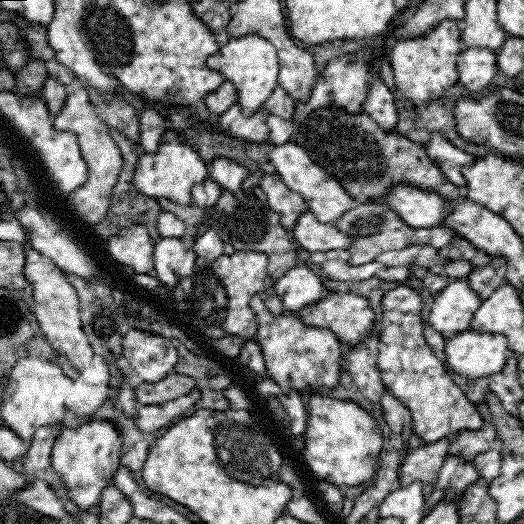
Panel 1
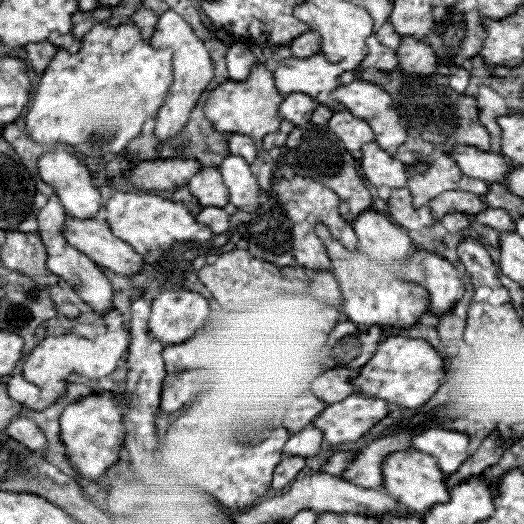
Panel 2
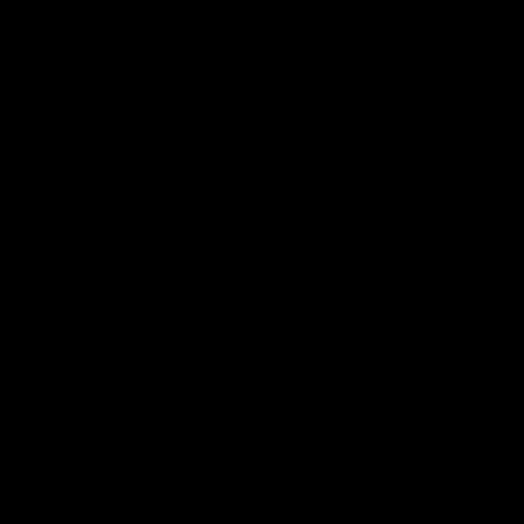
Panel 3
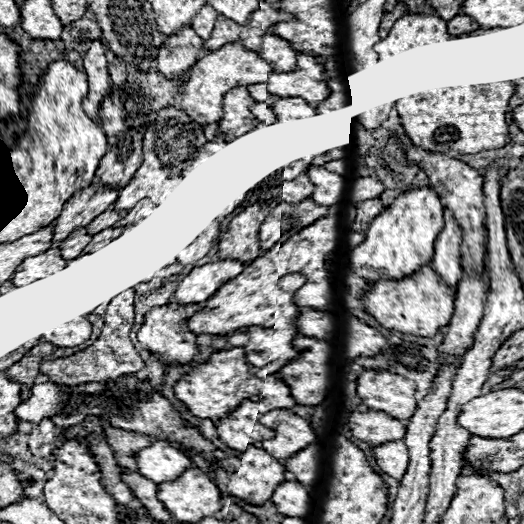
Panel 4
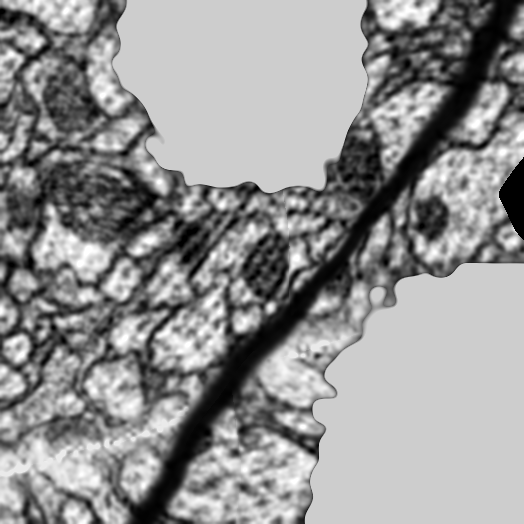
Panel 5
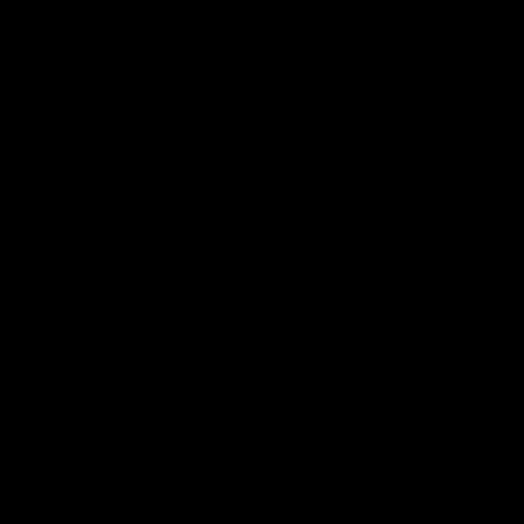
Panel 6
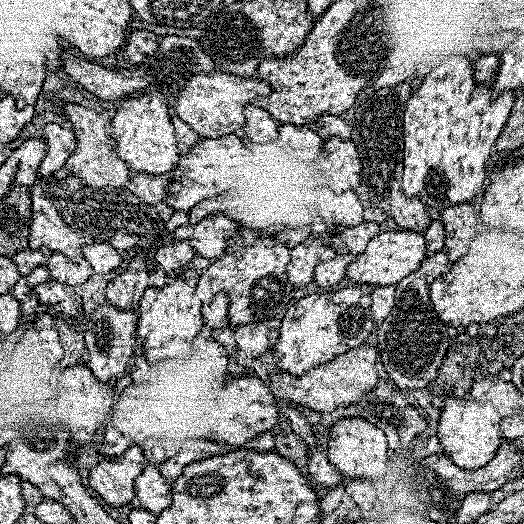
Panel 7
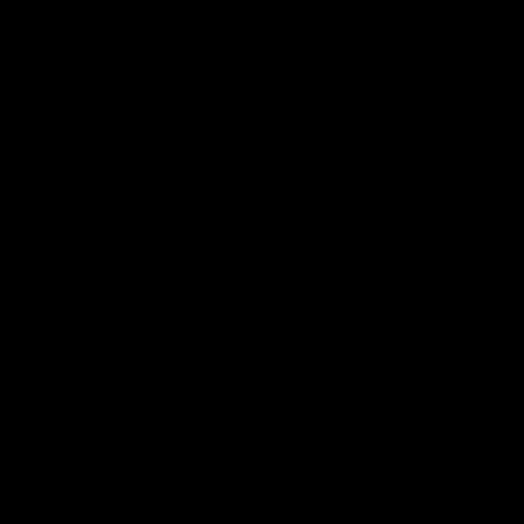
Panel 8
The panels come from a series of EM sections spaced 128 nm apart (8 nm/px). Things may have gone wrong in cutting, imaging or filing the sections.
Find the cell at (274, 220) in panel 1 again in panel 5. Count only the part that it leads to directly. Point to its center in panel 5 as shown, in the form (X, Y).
(170, 287)

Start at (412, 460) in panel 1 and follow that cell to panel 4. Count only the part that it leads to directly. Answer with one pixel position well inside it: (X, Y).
(122, 442)

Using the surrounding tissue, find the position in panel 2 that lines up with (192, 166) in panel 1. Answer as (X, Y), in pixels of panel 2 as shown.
(274, 101)

